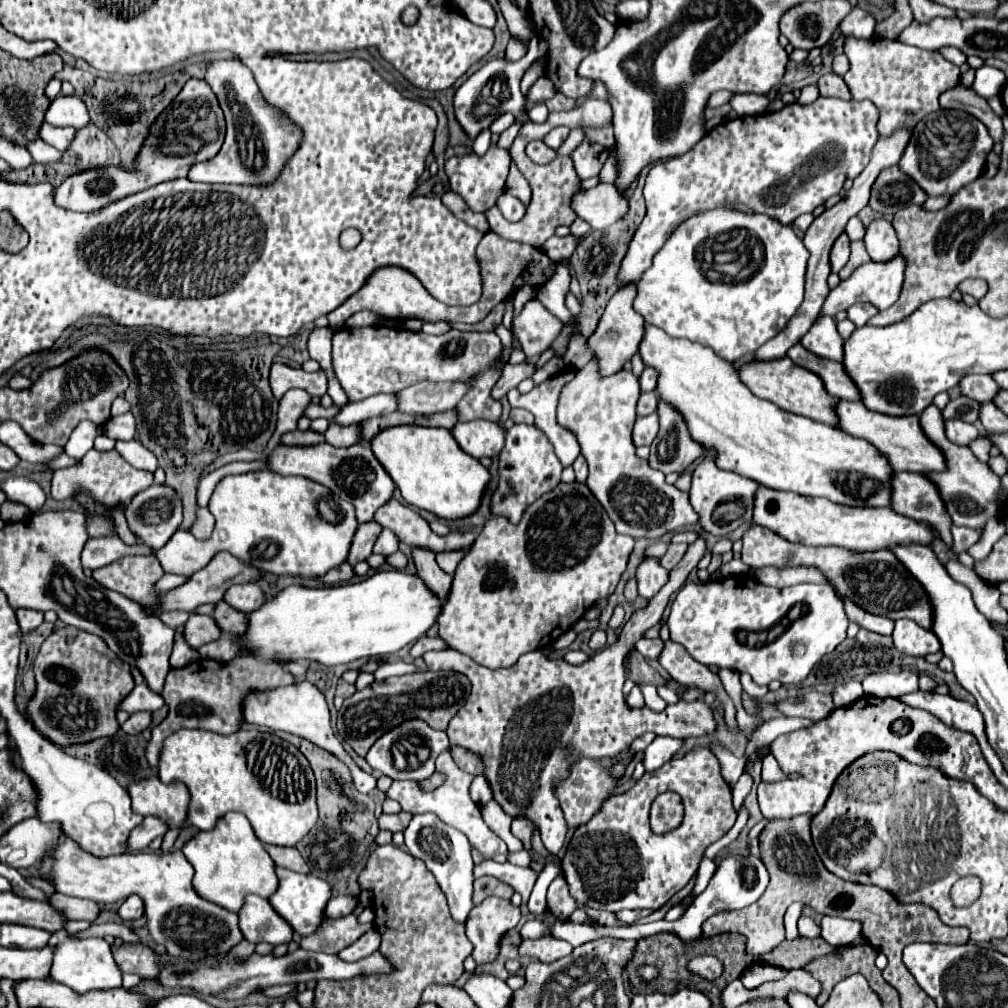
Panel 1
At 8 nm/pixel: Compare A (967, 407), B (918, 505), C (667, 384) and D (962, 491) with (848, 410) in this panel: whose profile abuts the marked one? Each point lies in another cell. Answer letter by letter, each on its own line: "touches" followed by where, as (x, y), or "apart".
A: apart
B: touches (909, 471)
C: touches (868, 443)
D: touches (934, 445)

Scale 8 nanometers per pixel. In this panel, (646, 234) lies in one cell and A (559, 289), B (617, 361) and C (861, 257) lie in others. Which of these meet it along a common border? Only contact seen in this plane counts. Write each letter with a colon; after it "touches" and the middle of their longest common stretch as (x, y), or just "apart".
A: apart
B: touches (626, 286)
C: apart

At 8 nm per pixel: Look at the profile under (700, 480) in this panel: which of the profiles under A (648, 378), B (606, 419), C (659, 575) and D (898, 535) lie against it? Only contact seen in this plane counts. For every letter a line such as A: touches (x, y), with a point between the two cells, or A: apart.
A: apart
B: touches (693, 507)
C: apart
D: touches (753, 503)

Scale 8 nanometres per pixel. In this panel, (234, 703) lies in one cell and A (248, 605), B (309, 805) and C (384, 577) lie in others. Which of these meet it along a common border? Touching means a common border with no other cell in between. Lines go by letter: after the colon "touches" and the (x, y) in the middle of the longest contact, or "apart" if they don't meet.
A: apart
B: touches (192, 728)
C: touches (265, 659)

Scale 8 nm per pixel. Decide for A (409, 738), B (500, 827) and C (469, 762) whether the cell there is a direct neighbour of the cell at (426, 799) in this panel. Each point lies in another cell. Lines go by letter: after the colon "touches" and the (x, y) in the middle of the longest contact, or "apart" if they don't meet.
A: touches (438, 755)
B: touches (484, 821)
C: touches (458, 764)

